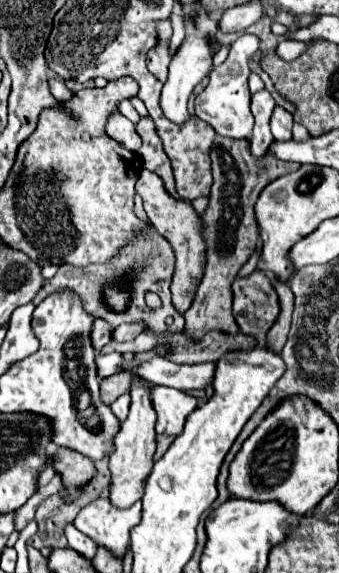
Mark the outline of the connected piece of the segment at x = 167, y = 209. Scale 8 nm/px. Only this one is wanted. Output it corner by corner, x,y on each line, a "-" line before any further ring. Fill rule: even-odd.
142,169
138,182
136,182
136,192
142,196
144,200
144,210
148,214
148,222
150,226
154,226
160,236
164,236
174,252
176,252
176,272
172,278
172,304
176,308
176,312
184,314
196,294
196,288
204,276
204,266
206,266
206,258
204,258
204,238
202,238
202,220
200,214
194,212
194,208
190,206
190,202
184,200
174,200
162,186
160,176
146,169

